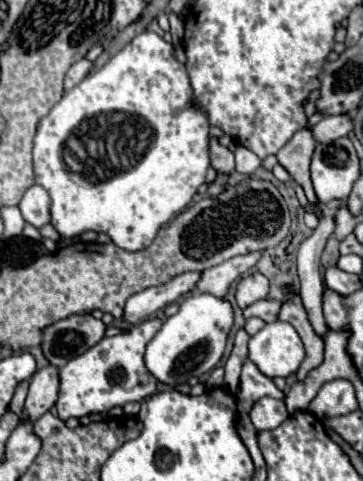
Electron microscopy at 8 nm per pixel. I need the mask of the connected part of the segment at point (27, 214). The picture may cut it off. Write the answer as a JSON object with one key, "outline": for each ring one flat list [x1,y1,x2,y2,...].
{"outline":[[33,185,31,189,27,189,27,193,23,195,23,199,19,203,19,209,21,209,23,219,37,229,41,229,43,225,47,225,51,221,47,191,39,185]]}

